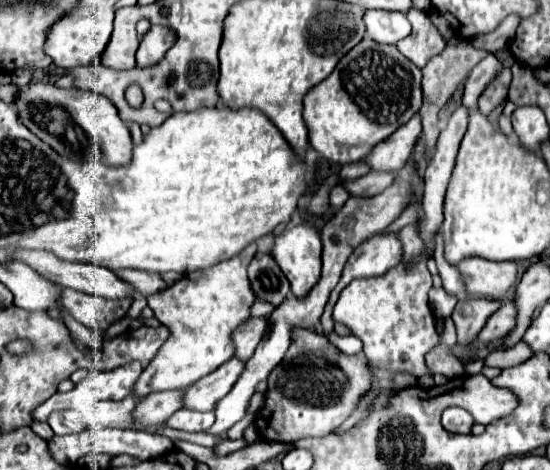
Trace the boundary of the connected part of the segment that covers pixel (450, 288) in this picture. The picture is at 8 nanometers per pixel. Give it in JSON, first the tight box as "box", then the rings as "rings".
{"box":[434,231,466,295],"rings":[[[440,231],[436,233],[436,249],[434,249],[434,261],[438,265],[438,271],[440,271],[440,277],[442,277],[442,285],[444,285],[444,291],[450,293],[450,295],[462,295],[466,293],[466,283],[462,283],[462,275],[458,275],[458,269],[454,265],[450,265],[444,255],[442,255],[444,247],[442,247],[442,235]]]}

